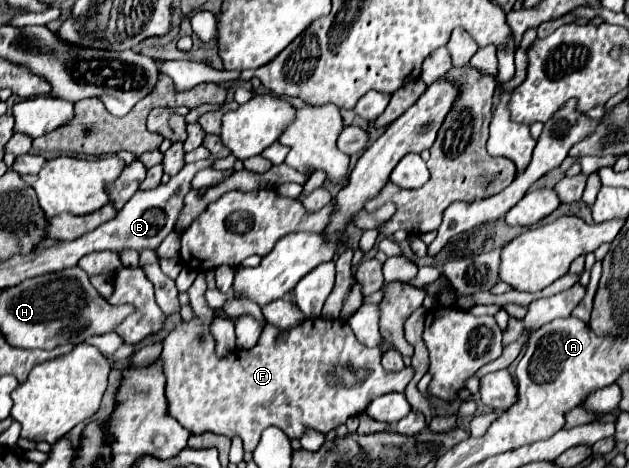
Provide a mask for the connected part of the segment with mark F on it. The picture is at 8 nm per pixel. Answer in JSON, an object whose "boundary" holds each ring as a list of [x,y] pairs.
{"boundary":[[[198,274],[198,278],[188,290],[194,318],[190,322],[180,322],[164,338],[164,350],[160,356],[164,362],[164,374],[168,382],[168,414],[174,416],[190,434],[212,432],[228,438],[238,436],[242,438],[244,452],[254,452],[260,434],[268,426],[280,428],[290,440],[300,440],[306,430],[328,434],[340,424],[346,424],[350,416],[362,414],[374,398],[390,392],[404,392],[406,384],[414,374],[412,366],[404,368],[402,372],[384,372],[380,364],[380,348],[366,348],[364,344],[360,344],[348,322],[340,322],[340,318],[310,318],[288,330],[280,330],[278,326],[268,324],[268,336],[262,336],[260,344],[256,344],[252,352],[232,350],[224,358],[218,358],[214,350],[216,340],[210,332],[210,324],[216,318],[216,310],[208,306],[204,292],[206,280],[204,274]]]}

